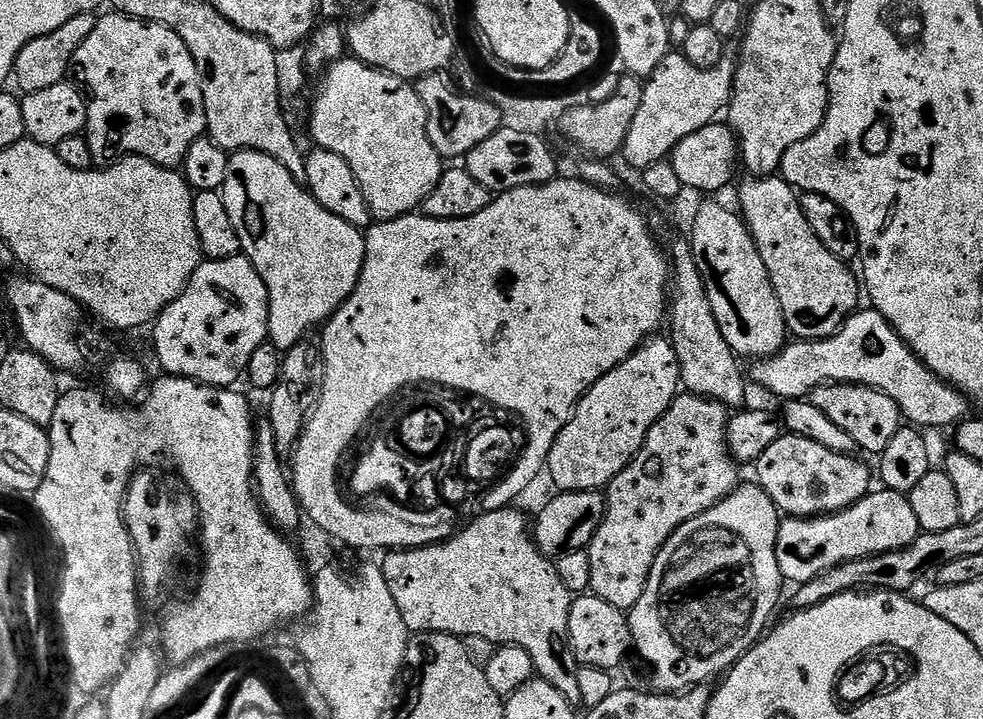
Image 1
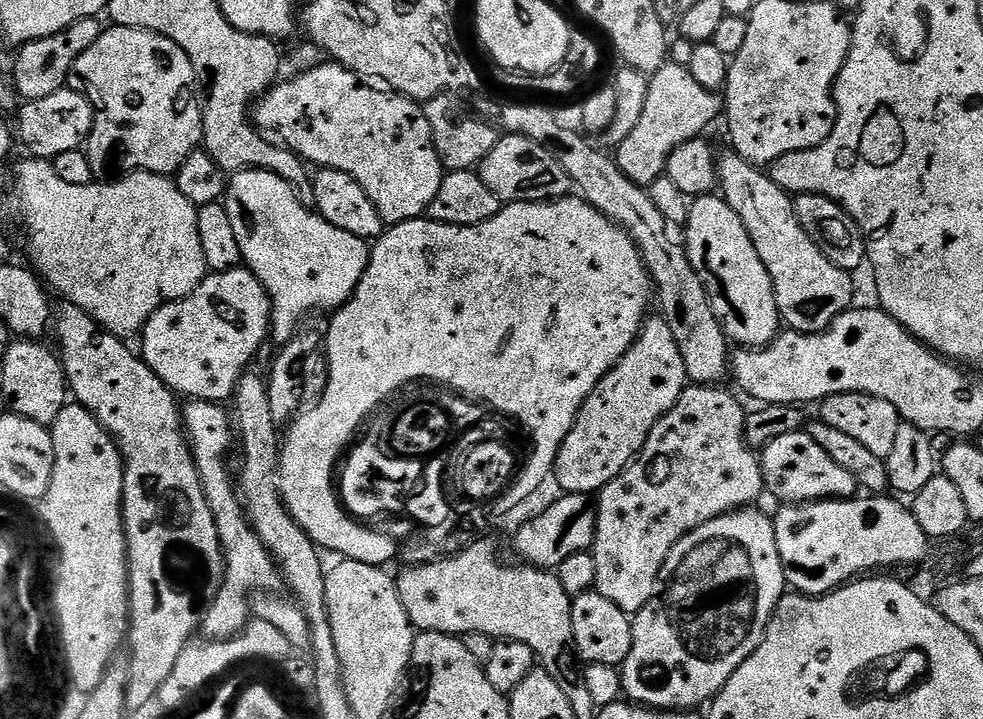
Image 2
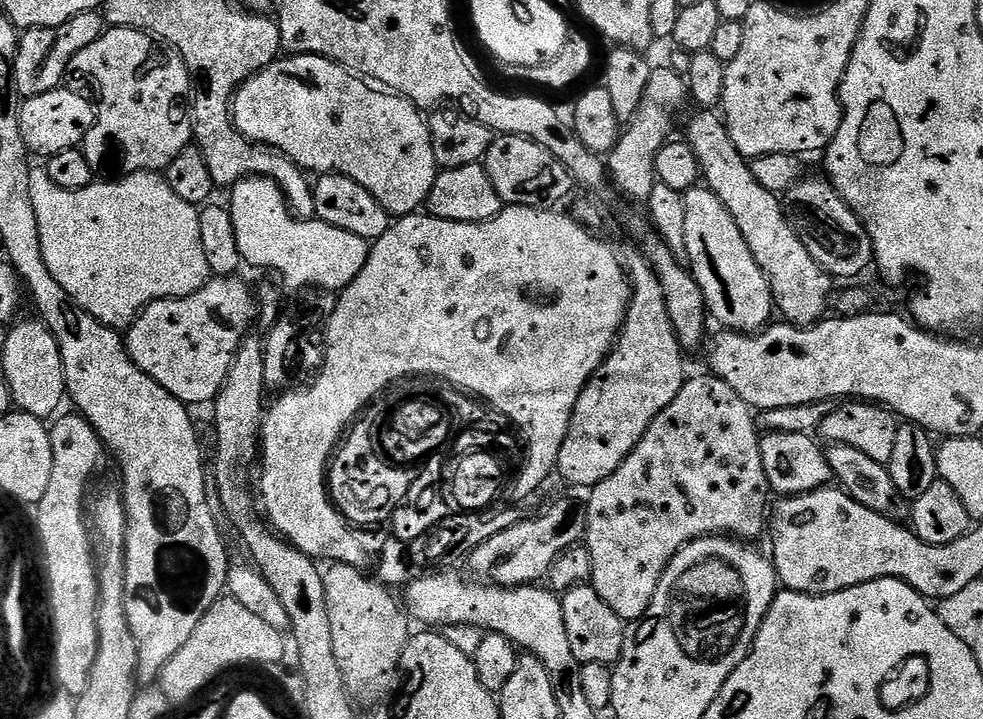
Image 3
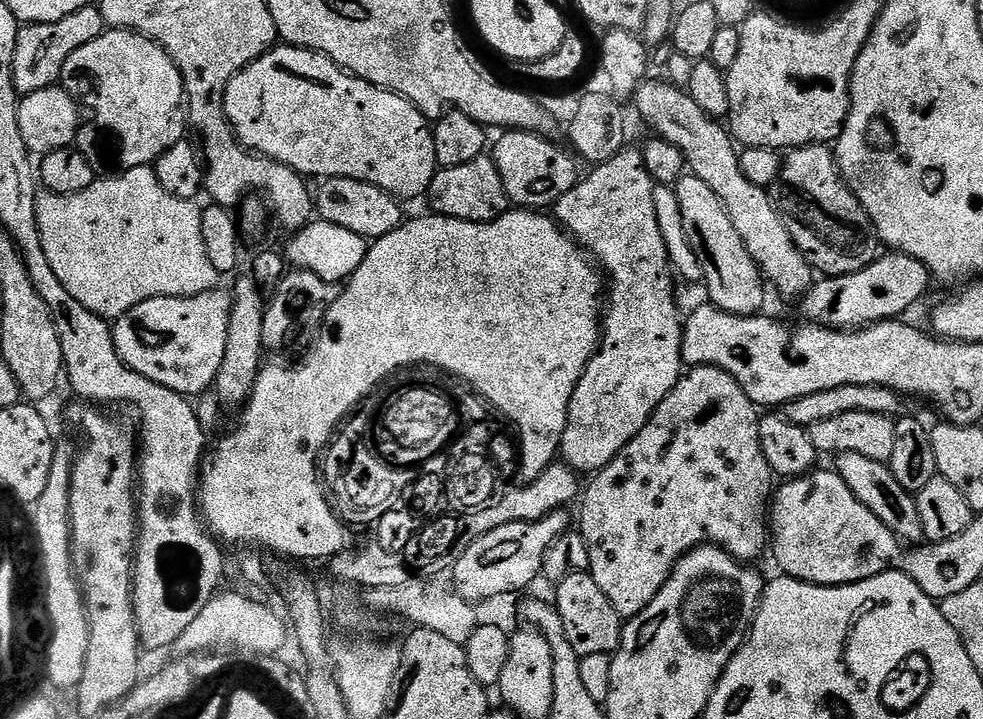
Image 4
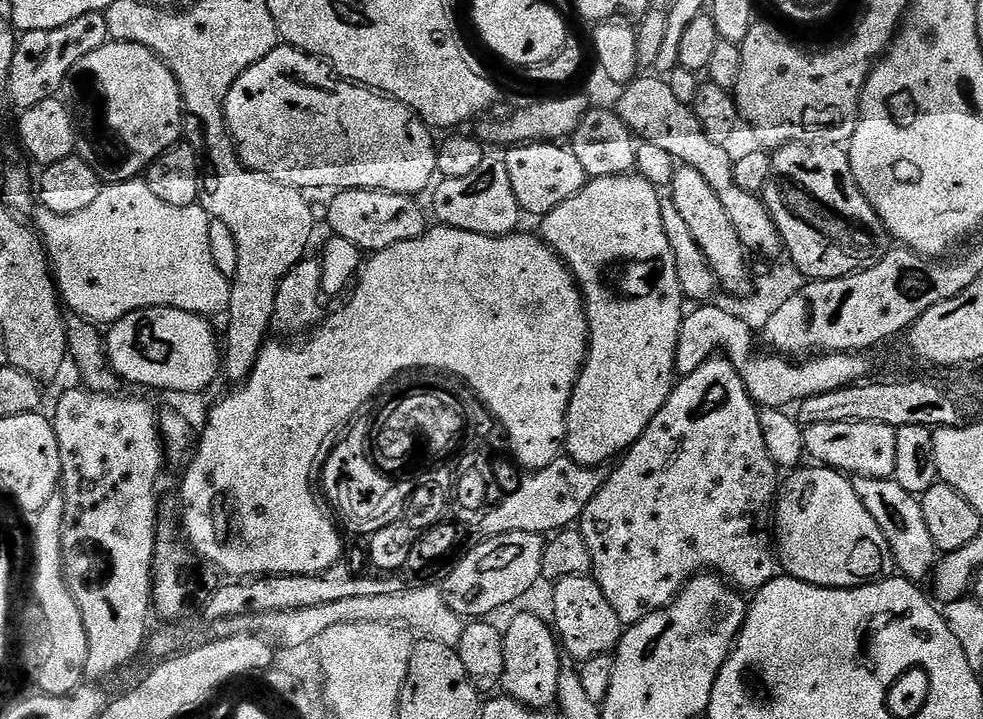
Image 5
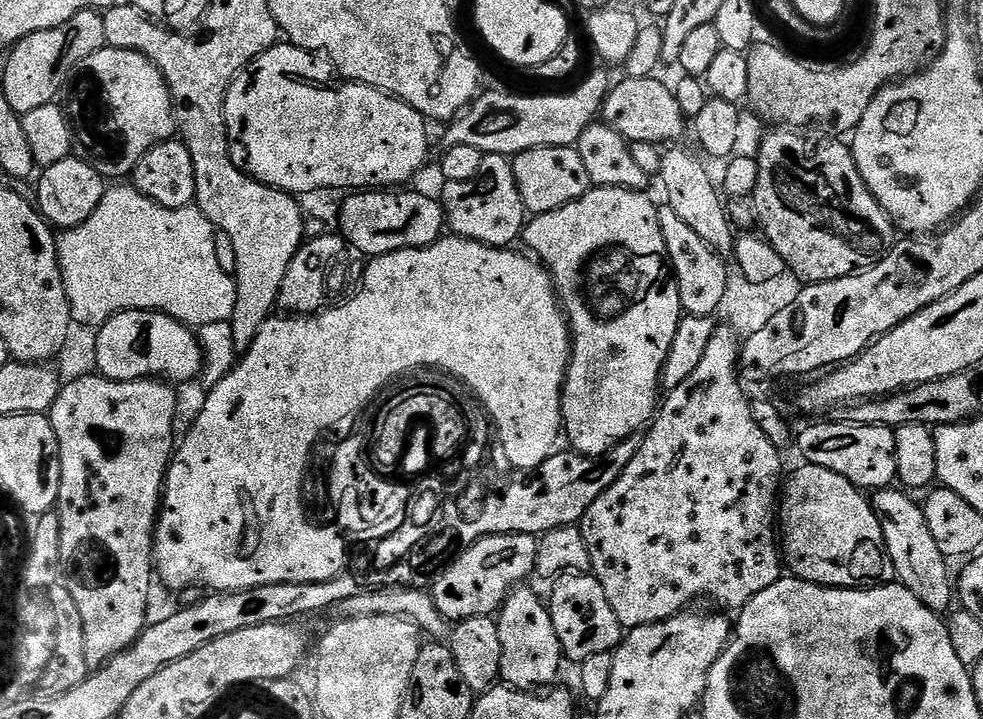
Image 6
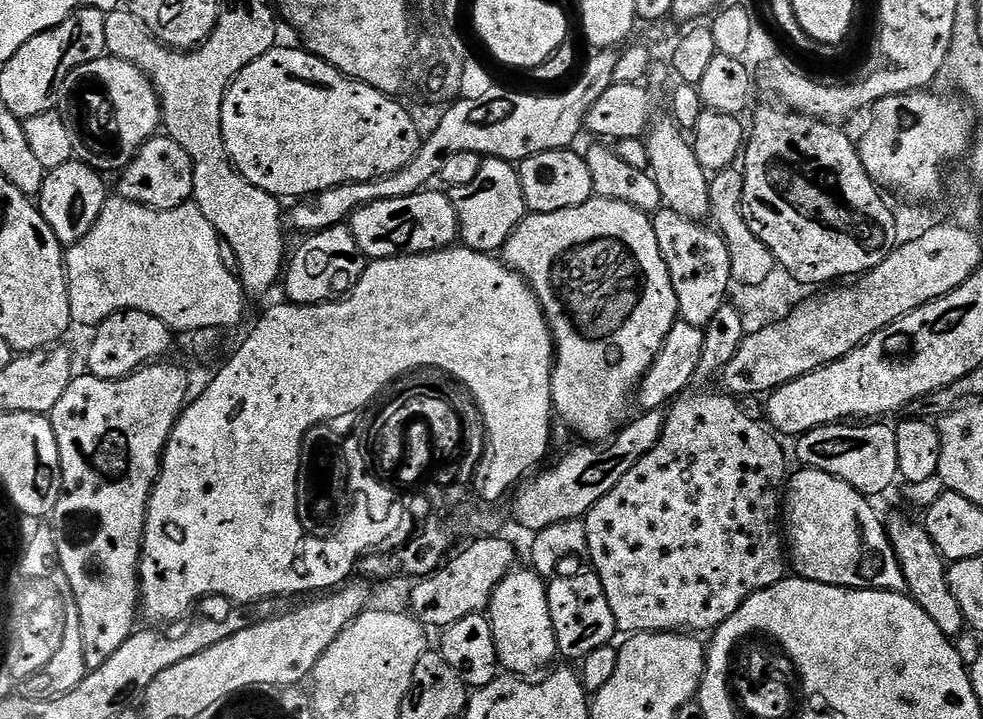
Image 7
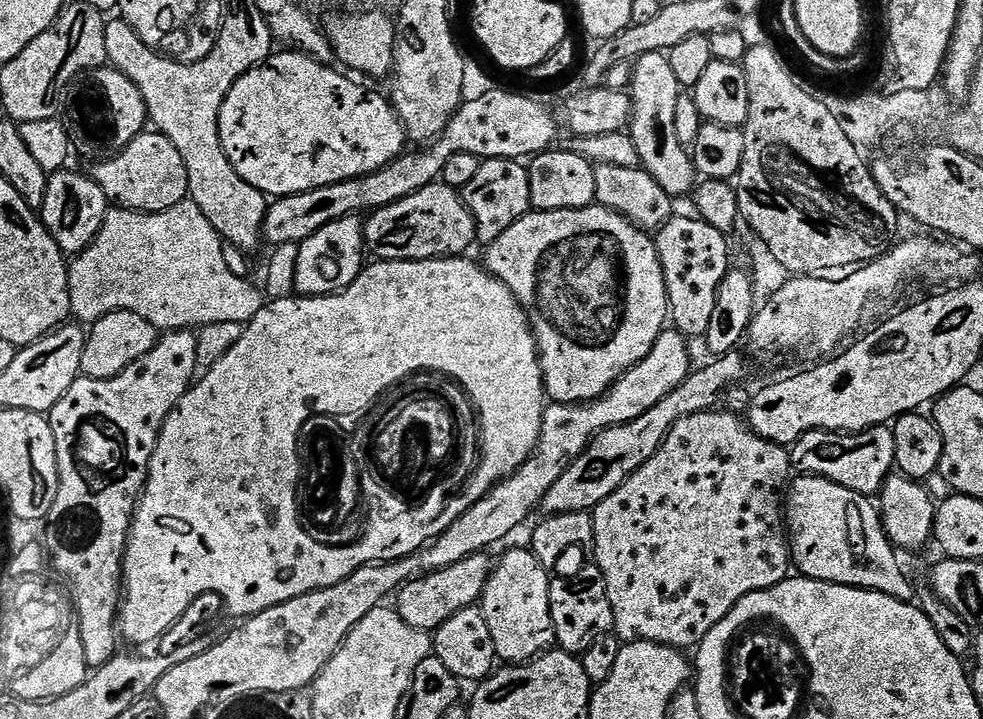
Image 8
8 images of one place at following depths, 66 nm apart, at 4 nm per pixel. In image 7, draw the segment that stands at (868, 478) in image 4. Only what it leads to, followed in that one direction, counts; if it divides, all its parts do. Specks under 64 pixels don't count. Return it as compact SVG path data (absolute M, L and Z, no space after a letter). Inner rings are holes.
M904 516L887 517L886 527L888 541L892 544L894 554L902 566L902 574L906 578L906 592L916 601L930 618L934 618L934 626L942 630L949 638L956 638L965 631L966 621L958 606L958 598L950 594L946 561L934 546L930 534L919 523L911 524Z

